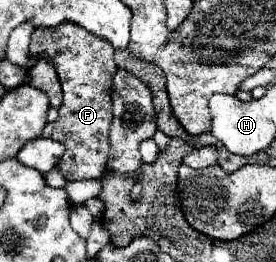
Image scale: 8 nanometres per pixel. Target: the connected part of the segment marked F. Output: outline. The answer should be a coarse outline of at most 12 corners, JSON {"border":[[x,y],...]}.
{"border":[[64,21],[32,33],[64,101],[52,139],[68,181],[108,161],[114,47]]}

